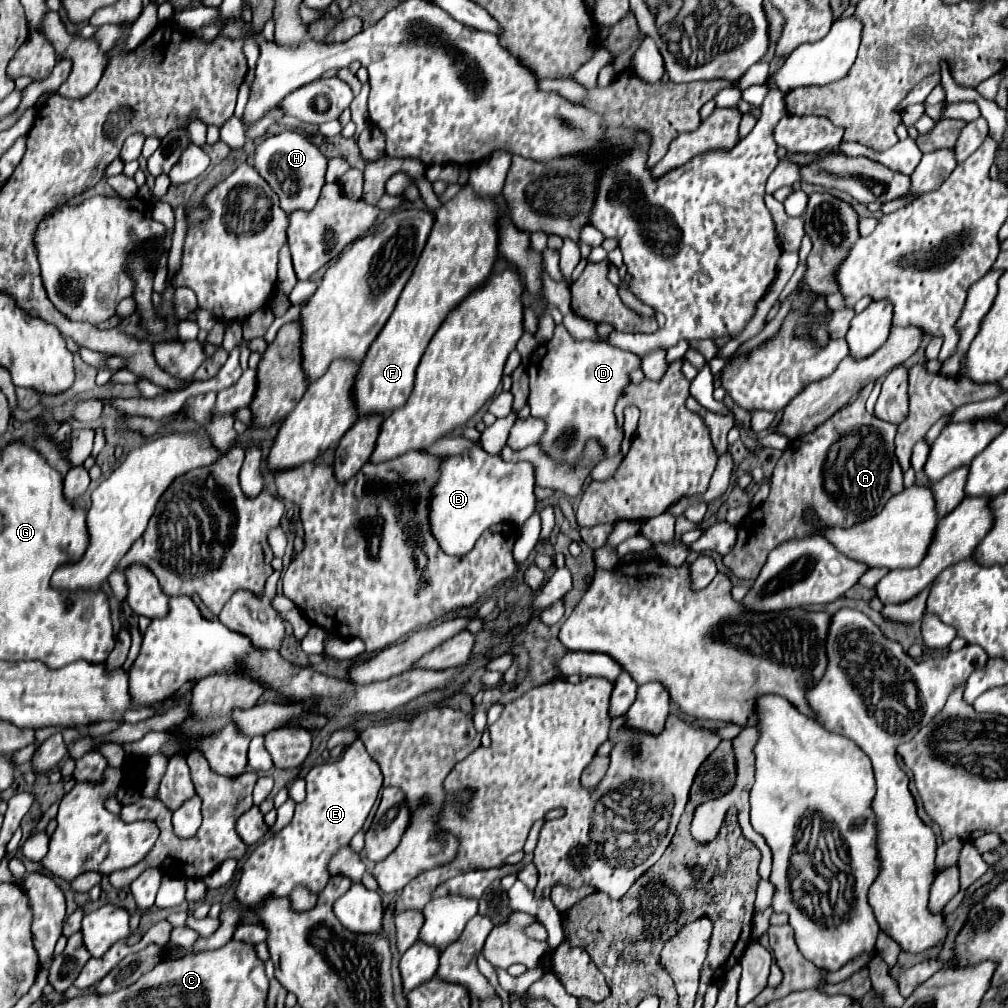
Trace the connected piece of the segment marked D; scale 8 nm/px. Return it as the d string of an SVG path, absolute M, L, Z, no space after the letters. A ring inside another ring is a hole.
M558 325L552 341L540 345L528 365L530 413L546 423L546 431L538 441L540 449L556 463L576 465L586 443L596 439L604 449L604 457L614 457L624 437L616 427L614 405L624 385L630 383L628 373L636 367L640 367L638 355L602 341L574 339L564 325Z

